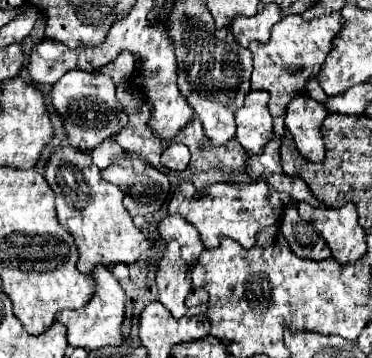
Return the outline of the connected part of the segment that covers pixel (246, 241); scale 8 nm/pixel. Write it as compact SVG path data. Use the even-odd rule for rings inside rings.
M258 179L256 183L250 183L246 187L238 183L214 183L204 191L198 191L190 181L182 181L168 203L168 213L178 213L188 219L200 231L206 249L218 247L220 237L232 237L242 247L252 247L256 243L258 231L278 223L284 211L282 199L284 195L270 187L264 179Z

